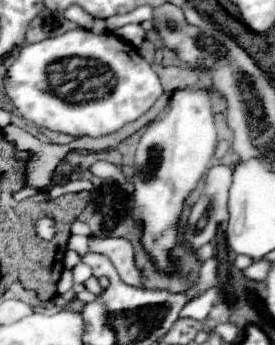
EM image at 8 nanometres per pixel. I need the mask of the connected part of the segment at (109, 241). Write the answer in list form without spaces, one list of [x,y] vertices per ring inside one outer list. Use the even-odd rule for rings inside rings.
[[[91,235],[89,237],[89,251],[107,255],[113,261],[113,265],[117,267],[119,277],[127,285],[135,285],[135,287],[143,289],[143,281],[141,281],[139,269],[135,267],[135,261],[133,261],[133,245],[131,245],[129,239],[125,239],[125,237]]]

